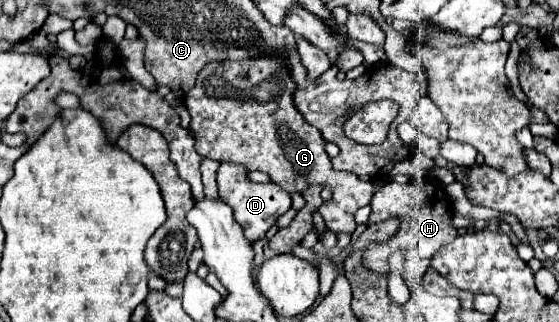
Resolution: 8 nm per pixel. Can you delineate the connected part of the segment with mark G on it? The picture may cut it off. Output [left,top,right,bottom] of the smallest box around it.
[185,55,385,235]

